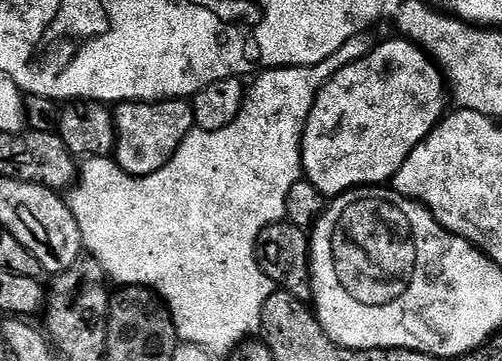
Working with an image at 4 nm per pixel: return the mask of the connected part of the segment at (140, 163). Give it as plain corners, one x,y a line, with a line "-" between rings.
188,99
142,102
130,100
116,105
113,121
117,123
115,159
124,172
132,176
155,174
183,146
187,134
194,131
193,105

